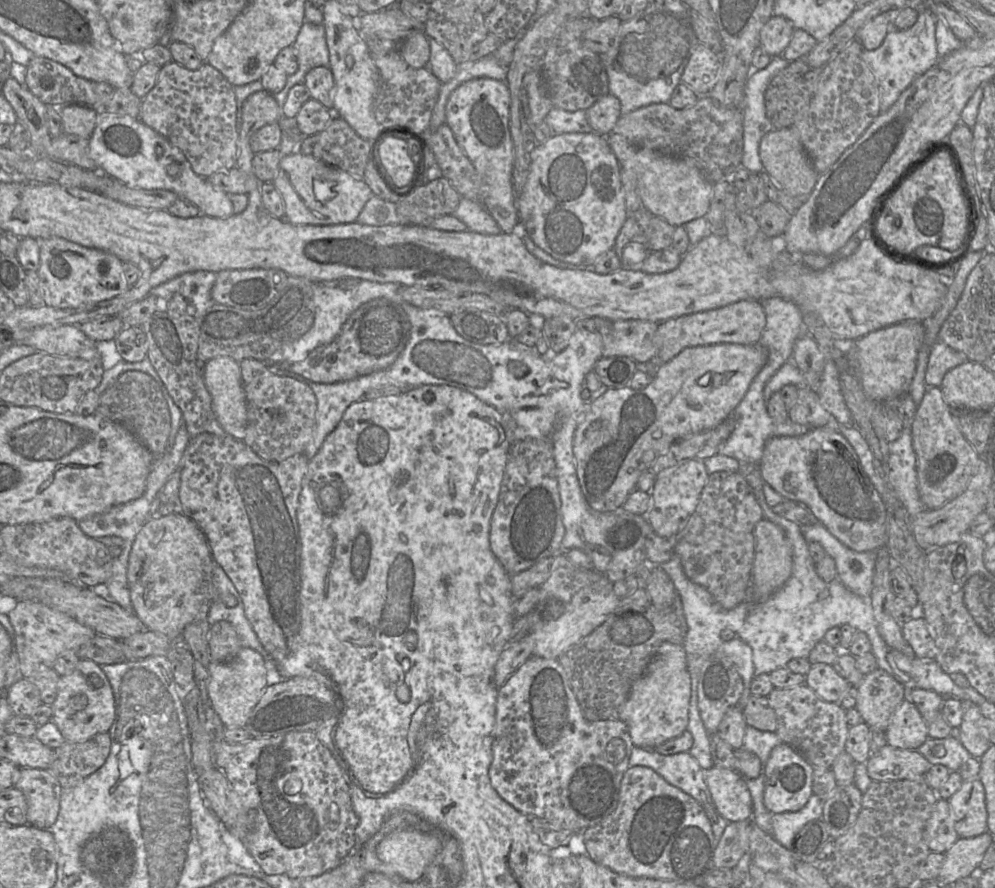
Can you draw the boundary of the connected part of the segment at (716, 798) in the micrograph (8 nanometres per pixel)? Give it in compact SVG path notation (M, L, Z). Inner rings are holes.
M711 767L706 784L719 814L730 822L752 819L752 798L745 778L735 770Z

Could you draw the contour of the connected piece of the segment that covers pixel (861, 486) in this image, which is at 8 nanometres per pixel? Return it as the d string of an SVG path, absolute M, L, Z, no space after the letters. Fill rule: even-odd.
M829 429L767 440L759 462L763 481L785 500L801 503L842 544L856 552L874 552L887 544L887 513L882 497L863 471L848 440Z

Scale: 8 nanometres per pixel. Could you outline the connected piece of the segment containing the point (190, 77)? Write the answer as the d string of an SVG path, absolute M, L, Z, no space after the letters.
M174 60L162 66L156 85L142 99L140 108L140 120L178 147L193 171L203 178L236 166L239 139L236 116L233 85L207 62L197 70L189 70Z

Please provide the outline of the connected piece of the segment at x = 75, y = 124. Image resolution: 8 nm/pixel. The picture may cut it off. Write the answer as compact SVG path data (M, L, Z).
M68 104L60 108L60 115L64 134L88 139L95 129L97 115L101 114L86 105Z

